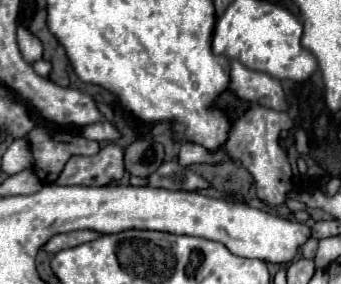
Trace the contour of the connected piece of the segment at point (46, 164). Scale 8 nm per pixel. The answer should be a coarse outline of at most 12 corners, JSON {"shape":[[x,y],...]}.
{"shape":[[43,127],[27,139],[35,175],[59,179],[69,157],[95,155],[97,141],[67,133],[57,141]]}

